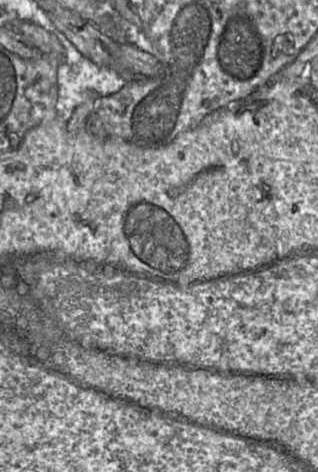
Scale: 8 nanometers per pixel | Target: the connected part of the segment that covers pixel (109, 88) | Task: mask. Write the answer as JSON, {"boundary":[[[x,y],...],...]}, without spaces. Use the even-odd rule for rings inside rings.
{"boundary":[[[61,40],[64,56],[57,69],[56,117],[68,121],[75,108],[84,102],[90,94],[105,97],[118,92],[127,82],[113,69],[101,67],[83,56],[70,41]]]}

